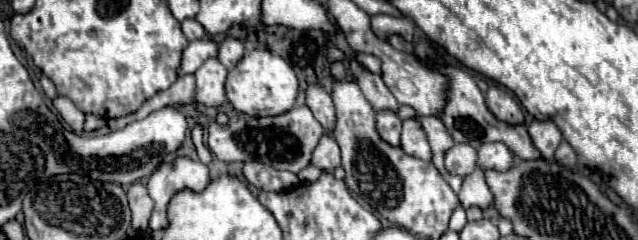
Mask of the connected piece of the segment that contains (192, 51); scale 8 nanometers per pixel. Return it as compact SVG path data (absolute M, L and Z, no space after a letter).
M195 40L187 46L187 52L183 52L183 64L179 74L193 74L205 60L215 58L219 50L219 44L213 40Z

